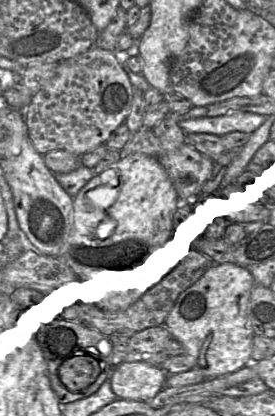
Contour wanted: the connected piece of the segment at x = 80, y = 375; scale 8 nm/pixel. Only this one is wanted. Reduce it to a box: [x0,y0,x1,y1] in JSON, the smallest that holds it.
[59,351,100,390]

